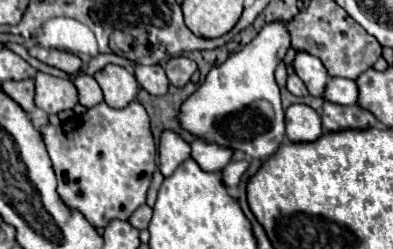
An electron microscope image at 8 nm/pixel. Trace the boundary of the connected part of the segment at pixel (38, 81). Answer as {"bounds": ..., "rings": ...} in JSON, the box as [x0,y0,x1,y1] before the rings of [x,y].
{"bounds":[35,72,77,114],"rings":[[[43,72],[35,76],[35,104],[47,114],[73,108],[77,104],[77,88],[67,78],[55,78]]]}

